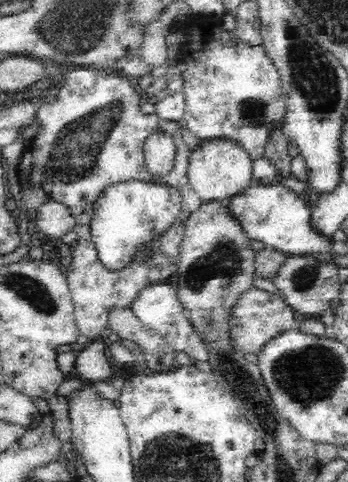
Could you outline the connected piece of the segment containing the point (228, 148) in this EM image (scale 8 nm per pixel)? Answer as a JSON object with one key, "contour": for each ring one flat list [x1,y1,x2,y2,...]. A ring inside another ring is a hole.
{"contour":[[225,139,202,141,189,160,189,184,203,202,223,202,244,194,254,183,251,156,238,142]]}

